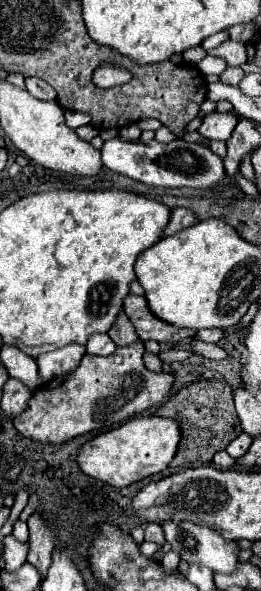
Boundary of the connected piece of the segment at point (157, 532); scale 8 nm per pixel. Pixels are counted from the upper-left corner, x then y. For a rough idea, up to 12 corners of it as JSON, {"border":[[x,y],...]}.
{"border":[[157,522],[145,524],[145,540],[165,544],[163,528]]}

